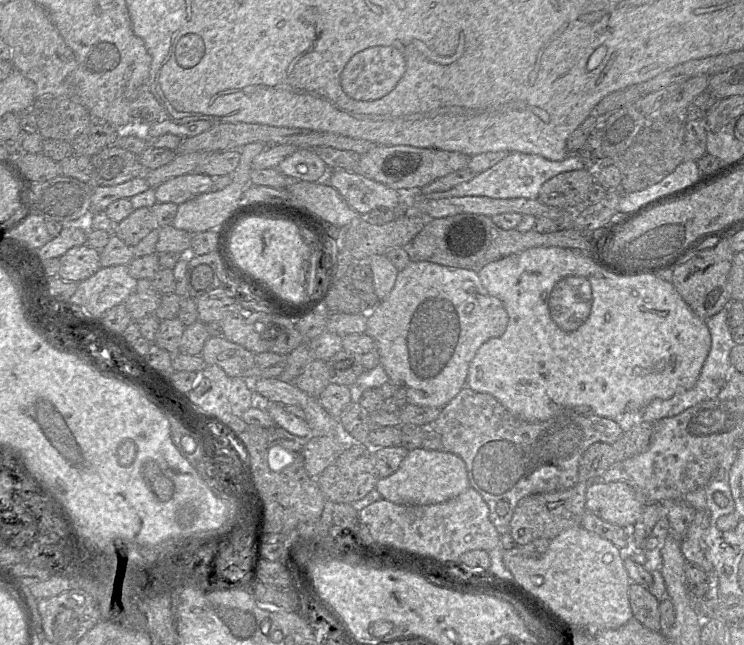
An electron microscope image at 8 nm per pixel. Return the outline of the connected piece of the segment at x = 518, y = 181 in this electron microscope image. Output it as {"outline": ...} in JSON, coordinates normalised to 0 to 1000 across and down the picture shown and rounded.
{"outline":[[[687,236],[676,248],[660,260],[640,270],[634,278],[622,282],[601,296],[582,298],[570,302],[577,309],[605,305],[651,304],[665,309],[706,307],[723,309],[726,291],[731,282],[755,267],[781,264],[786,254],[774,239],[765,239],[755,250],[741,250],[728,242],[702,236]]]}

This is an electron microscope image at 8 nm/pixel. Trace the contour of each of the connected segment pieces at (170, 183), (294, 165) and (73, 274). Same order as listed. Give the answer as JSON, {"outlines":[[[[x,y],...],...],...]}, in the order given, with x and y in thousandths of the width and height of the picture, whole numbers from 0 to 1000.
{"outlines":[[[[253,268],[231,276],[208,291],[210,312],[242,318],[259,305],[286,296],[288,276],[273,268]]],[[[402,229],[384,243],[372,259],[386,274],[427,282],[437,279],[442,260],[422,234]]],[[[118,380],[98,383],[79,403],[78,429],[86,436],[109,437],[136,416],[134,389]]]]}

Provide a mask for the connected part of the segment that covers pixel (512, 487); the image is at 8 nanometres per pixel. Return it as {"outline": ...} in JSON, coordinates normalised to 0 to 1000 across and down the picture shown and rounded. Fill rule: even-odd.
{"outline":[[[626,598],[593,633],[590,645],[577,664],[591,673],[595,698],[616,705],[624,715],[630,750],[656,783],[657,806],[672,829],[684,826],[684,812],[699,774],[770,755],[777,747],[778,713],[785,699],[802,685],[825,687],[837,671],[825,650],[798,642],[754,640],[734,653],[707,654],[685,640],[661,612],[638,608]],[[673,775],[684,780],[684,791],[677,800],[667,795],[667,781]]]}

